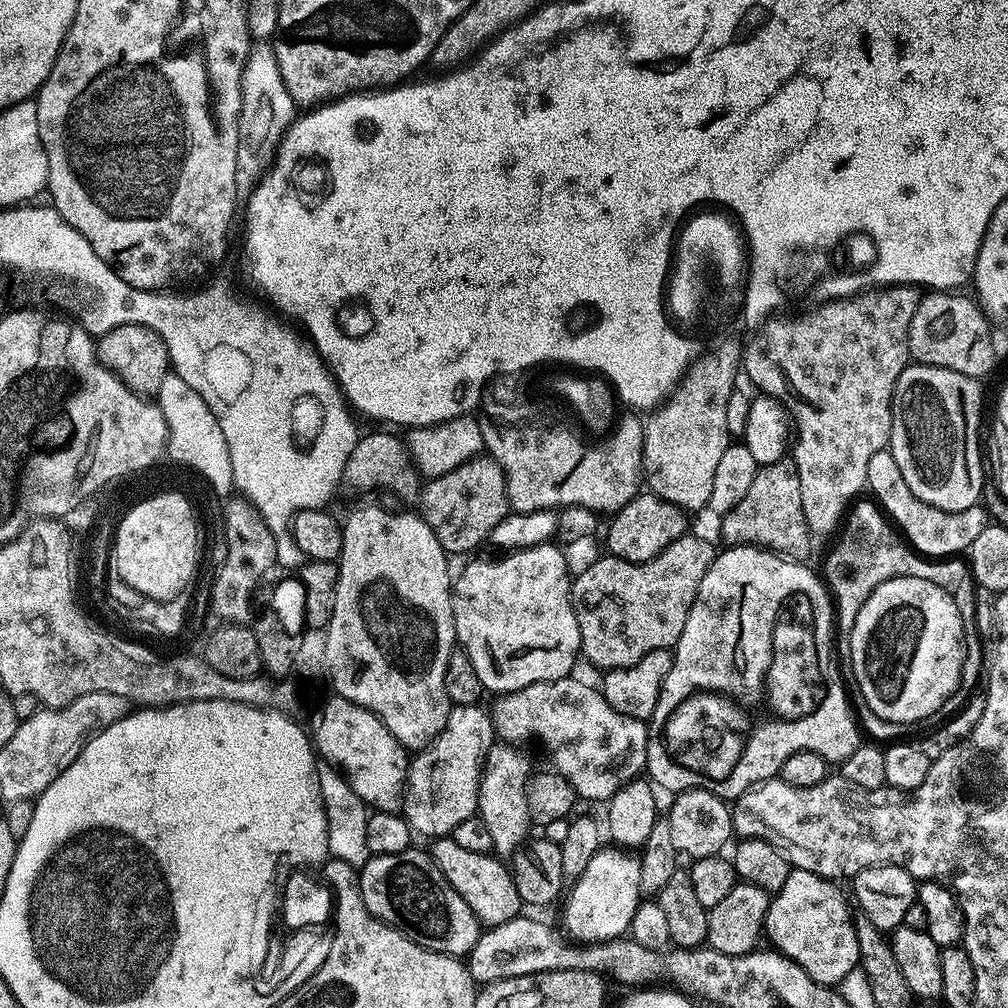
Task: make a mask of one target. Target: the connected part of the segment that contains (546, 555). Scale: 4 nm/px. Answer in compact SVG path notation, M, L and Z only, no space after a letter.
M549 542L539 544L533 548L522 548L509 551L501 560L476 560L473 564L468 564L461 570L460 576L455 577L452 586L452 613L454 614L454 626L456 627L456 639L459 647L474 662L474 671L482 682L485 690L492 694L503 694L522 690L526 686L534 686L538 682L550 682L551 680L563 680L573 675L572 667L576 664L576 656L581 655L580 631L578 630L578 618L576 609L572 606L572 585L570 583L570 573L568 570L568 558L563 551L555 548L555 543Z

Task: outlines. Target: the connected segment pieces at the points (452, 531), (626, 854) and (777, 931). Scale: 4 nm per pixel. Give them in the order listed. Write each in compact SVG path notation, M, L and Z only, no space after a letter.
M481 454L450 470L450 474L428 480L420 489L418 515L434 530L445 552L474 551L491 537L494 526L510 515L502 466L494 457Z
M616 846L601 847L567 896L563 931L573 941L603 942L623 937L634 918L634 910L642 902L639 859L631 851Z
M803 866L793 867L786 878L786 886L782 886L782 890L778 890L769 899L768 912L764 915L766 940L772 943L769 945L783 956L790 957L798 966L802 966L802 970L806 970L806 974L810 974L810 978L825 986L839 985L846 974L852 972L860 963L856 925L852 921L854 912L850 907L849 897L844 897L840 888L839 883L814 874Z

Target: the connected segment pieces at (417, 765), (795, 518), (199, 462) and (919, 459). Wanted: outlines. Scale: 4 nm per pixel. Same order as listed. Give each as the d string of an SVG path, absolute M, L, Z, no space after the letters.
M480 704L455 705L442 734L411 757L402 815L413 833L427 838L447 836L460 822L477 815L482 762L494 744L492 717L482 709Z
M785 458L778 462L759 465L746 498L742 498L742 502L738 502L734 510L723 513L721 520L724 521L720 524L720 536L725 540L723 542L725 545L751 544L754 548L766 548L769 552L803 561L804 555L808 552L810 533L806 514L802 514L802 482L798 478L798 466L795 459Z
M169 374L162 378L162 386L154 393L155 399L162 410L162 418L166 418L168 427L169 457L183 457L183 460L191 461L200 478L208 479L212 488L218 495L228 498L233 495L232 467L230 466L230 450L226 446L226 438L222 438L222 426L218 426L218 418L206 406L202 394L191 386L186 386L182 378L175 374Z
M917 363L905 368L896 383L896 394L892 398L890 451L894 454L894 462L898 462L898 470L902 470L902 478L906 478L906 486L910 486L922 502L938 510L961 512L981 503L986 464L982 459L982 436L980 440L980 411L984 408L980 384L977 377Z

